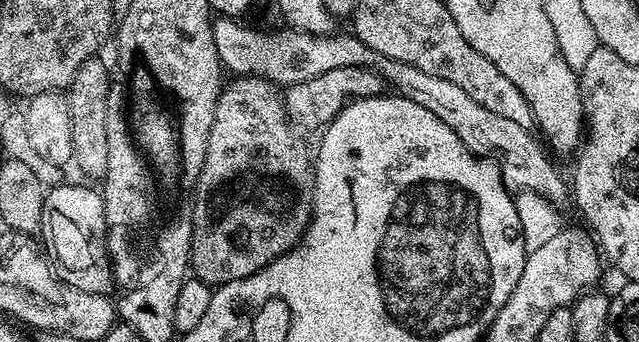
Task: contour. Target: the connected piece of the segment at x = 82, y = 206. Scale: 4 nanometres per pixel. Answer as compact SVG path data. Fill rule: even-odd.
M68 184L51 187L44 195L43 234L44 242L48 245L47 253L54 259L55 269L63 282L74 288L82 288L82 292L107 295L113 293L114 279L112 261L108 259L108 229L104 215L104 199L99 189L91 190L88 186L68 186Z

